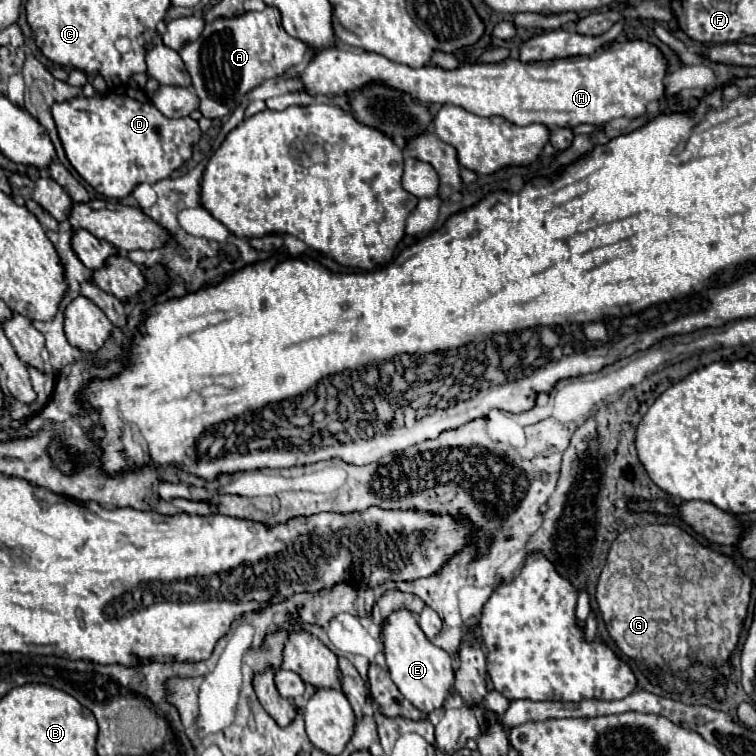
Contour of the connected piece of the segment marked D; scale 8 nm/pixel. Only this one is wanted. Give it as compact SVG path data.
M121 85L107 95L99 95L91 99L79 95L71 101L55 103L51 109L53 109L53 119L69 163L81 175L83 181L87 181L99 195L107 199L123 199L131 195L131 191L139 183L153 185L169 177L191 157L193 145L201 137L197 121L193 121L191 117L183 117L183 119L165 117L161 111L157 111L157 107L141 89L133 89L129 85Z

